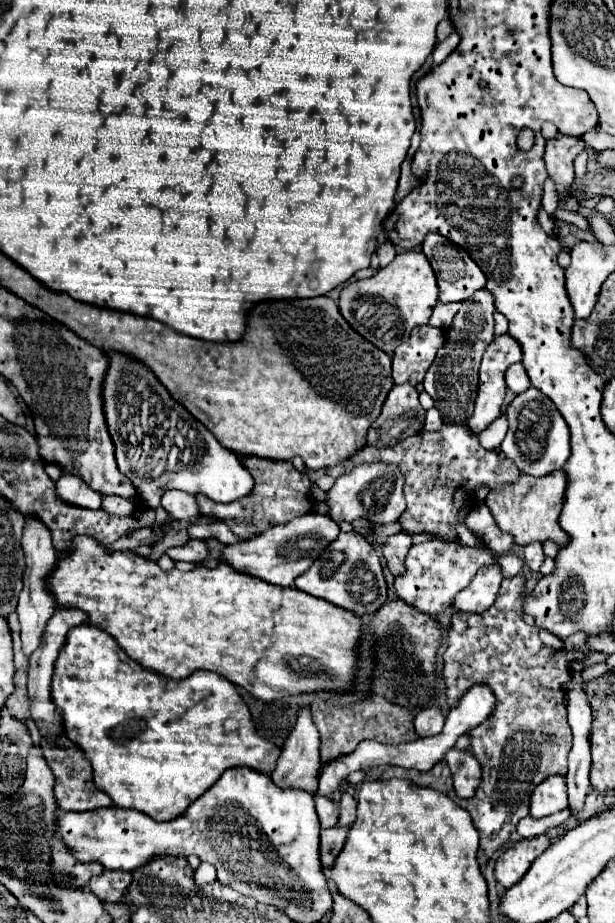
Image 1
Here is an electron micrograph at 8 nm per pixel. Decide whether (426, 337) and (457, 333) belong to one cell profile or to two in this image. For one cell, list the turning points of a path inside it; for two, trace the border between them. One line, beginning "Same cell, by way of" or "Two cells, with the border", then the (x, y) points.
Two cells, with the border (423, 382), (426, 372), (428, 372), (432, 362), (435, 360), (437, 351), (440, 349), (440, 346), (443, 346), (445, 329)

